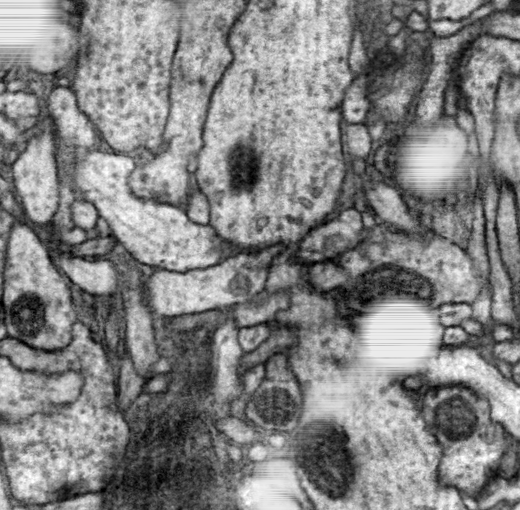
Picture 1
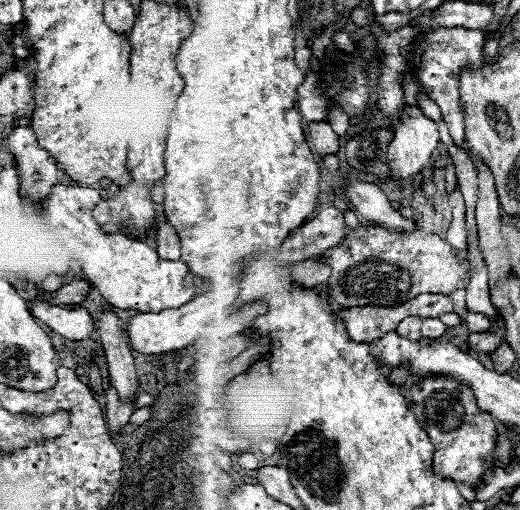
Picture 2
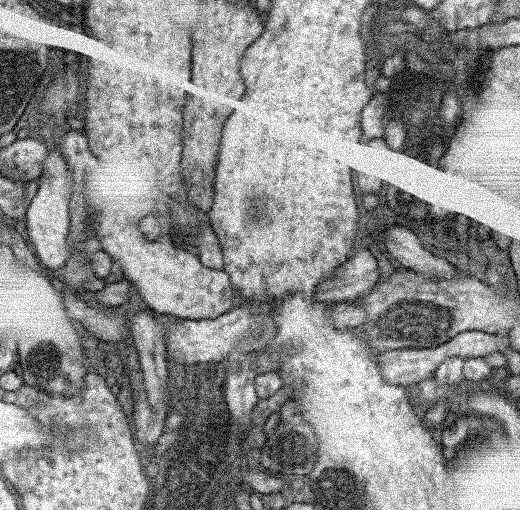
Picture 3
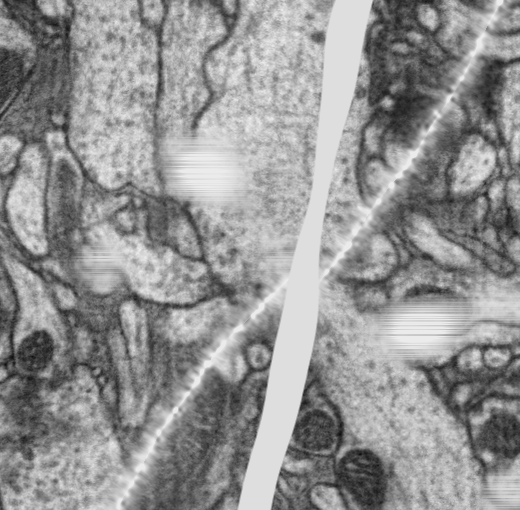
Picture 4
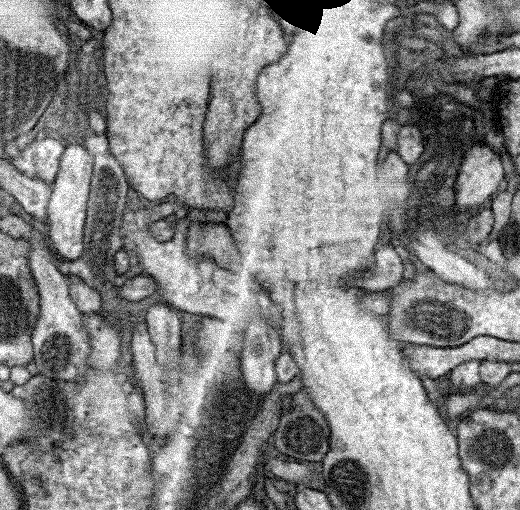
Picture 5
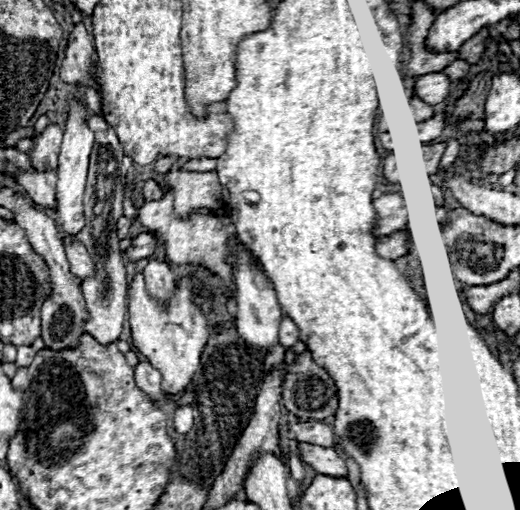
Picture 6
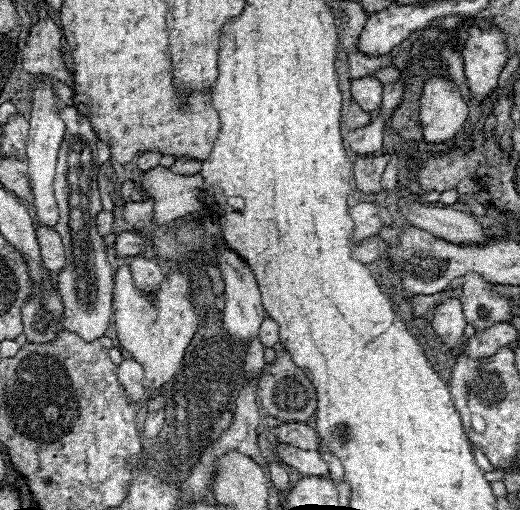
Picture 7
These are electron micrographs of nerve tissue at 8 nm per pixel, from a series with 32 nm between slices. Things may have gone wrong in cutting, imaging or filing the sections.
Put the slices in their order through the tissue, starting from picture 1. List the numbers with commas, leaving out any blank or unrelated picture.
1, 2, 3, 4, 5, 6, 7

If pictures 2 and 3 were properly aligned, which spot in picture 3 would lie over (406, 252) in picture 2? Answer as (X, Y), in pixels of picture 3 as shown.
(443, 293)

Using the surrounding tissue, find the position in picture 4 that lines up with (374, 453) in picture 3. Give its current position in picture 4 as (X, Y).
(399, 434)

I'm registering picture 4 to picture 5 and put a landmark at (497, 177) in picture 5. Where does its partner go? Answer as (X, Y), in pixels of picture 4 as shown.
(491, 162)

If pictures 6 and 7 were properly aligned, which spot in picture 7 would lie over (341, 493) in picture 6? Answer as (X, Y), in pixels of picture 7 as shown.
(325, 494)

